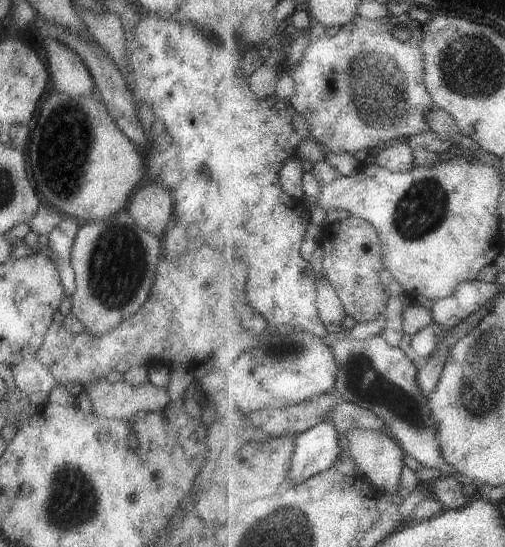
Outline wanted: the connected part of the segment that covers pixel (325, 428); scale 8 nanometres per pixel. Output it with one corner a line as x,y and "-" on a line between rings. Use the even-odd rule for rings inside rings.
333,421
322,422
295,439
293,463
287,477
292,483
304,483
331,469
335,463
341,463
346,455
340,433

